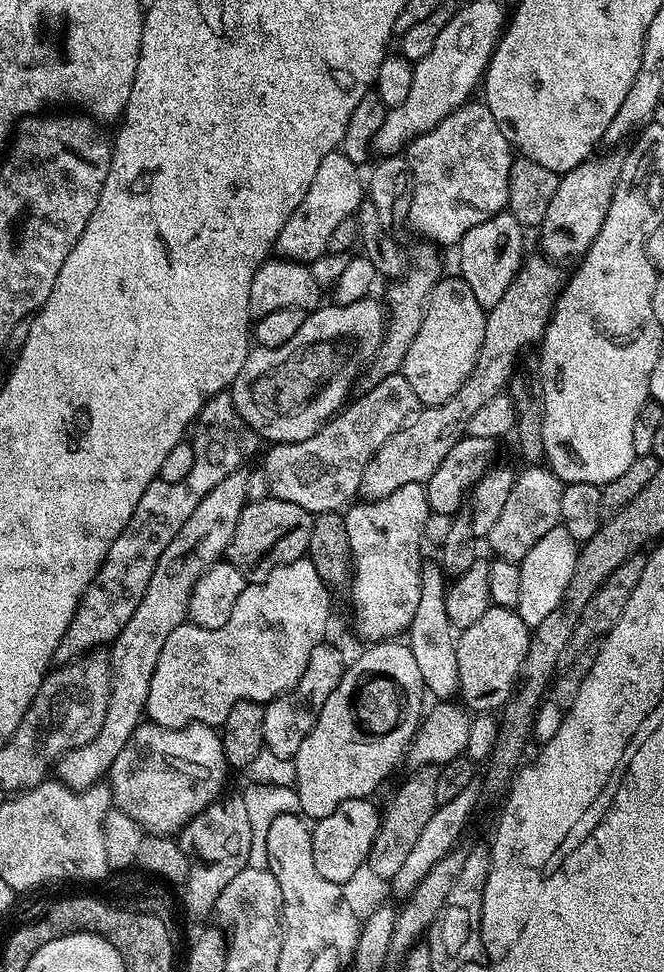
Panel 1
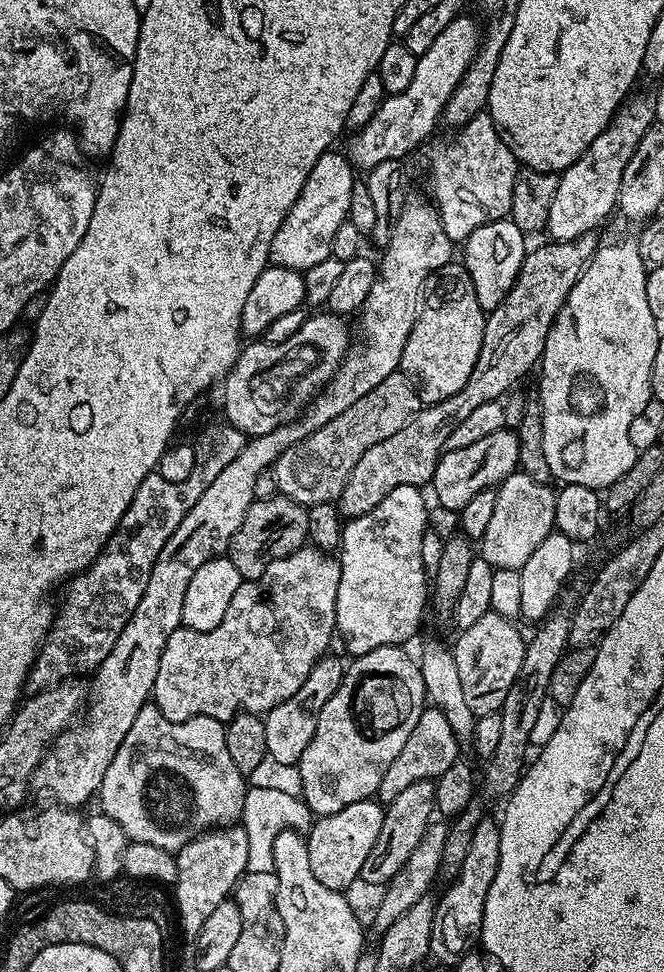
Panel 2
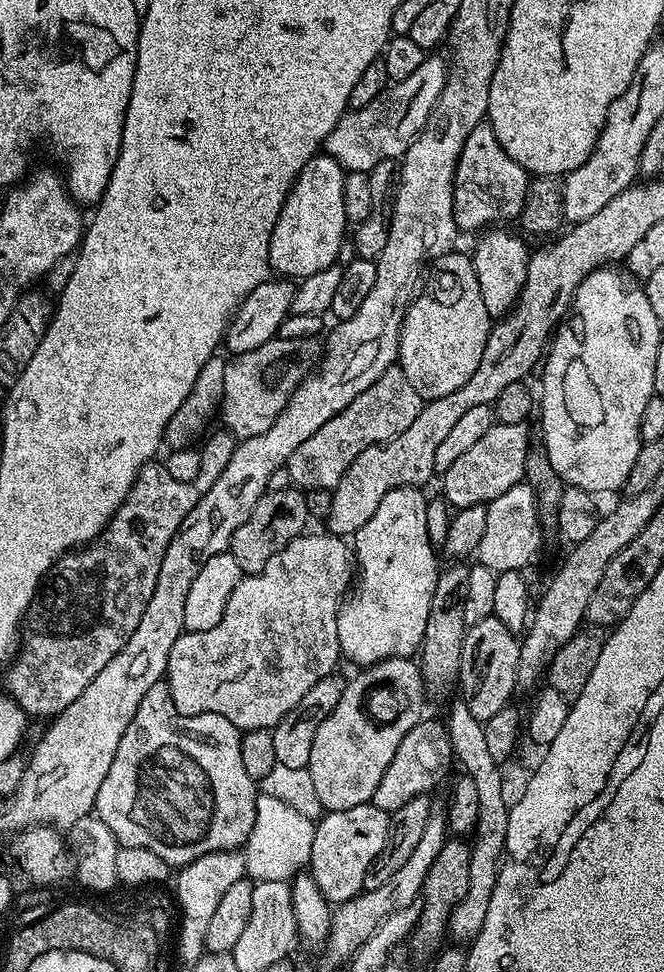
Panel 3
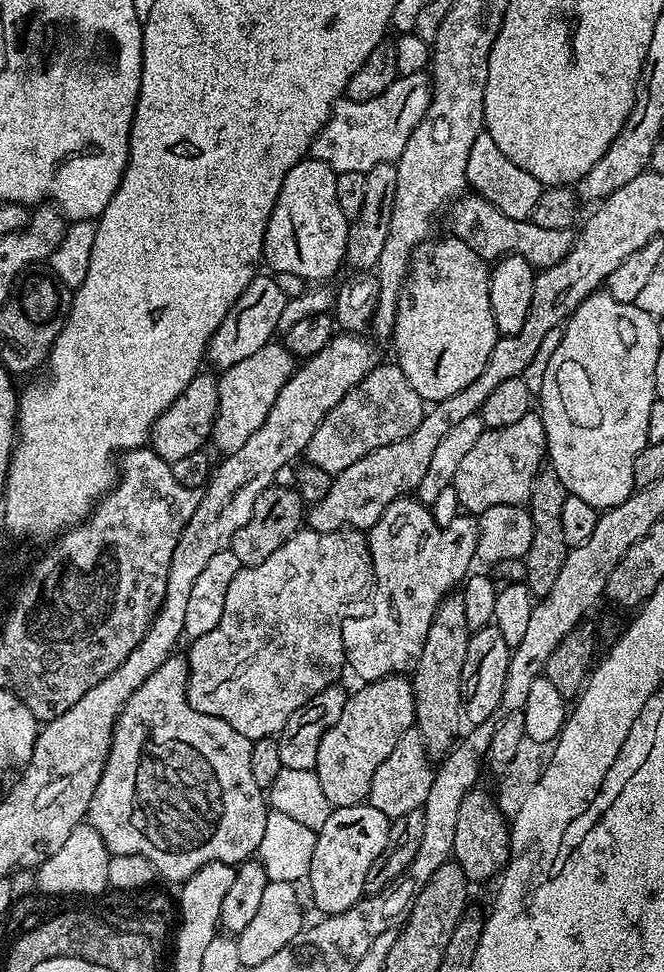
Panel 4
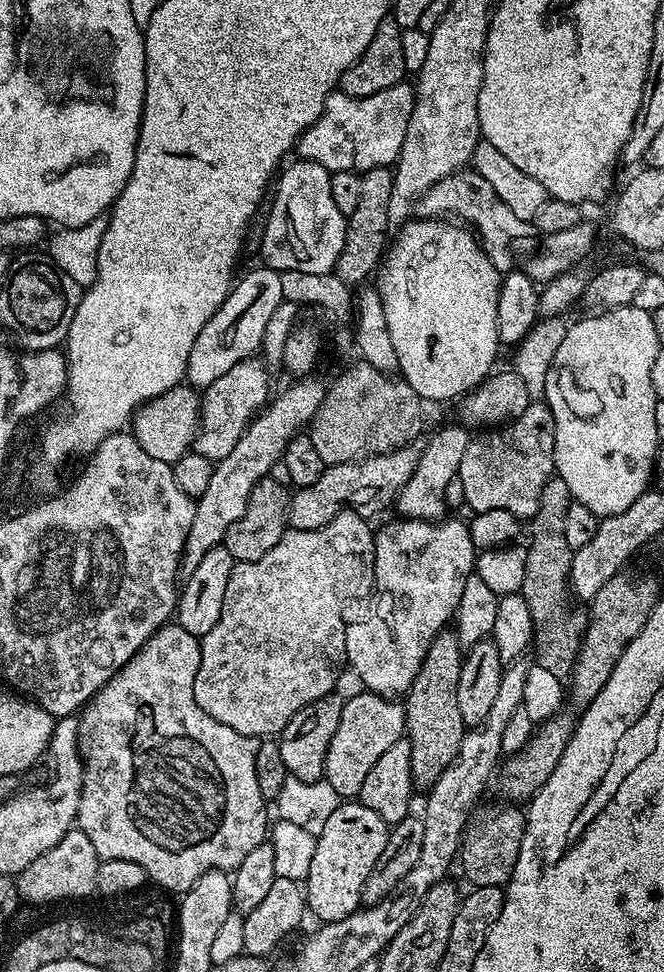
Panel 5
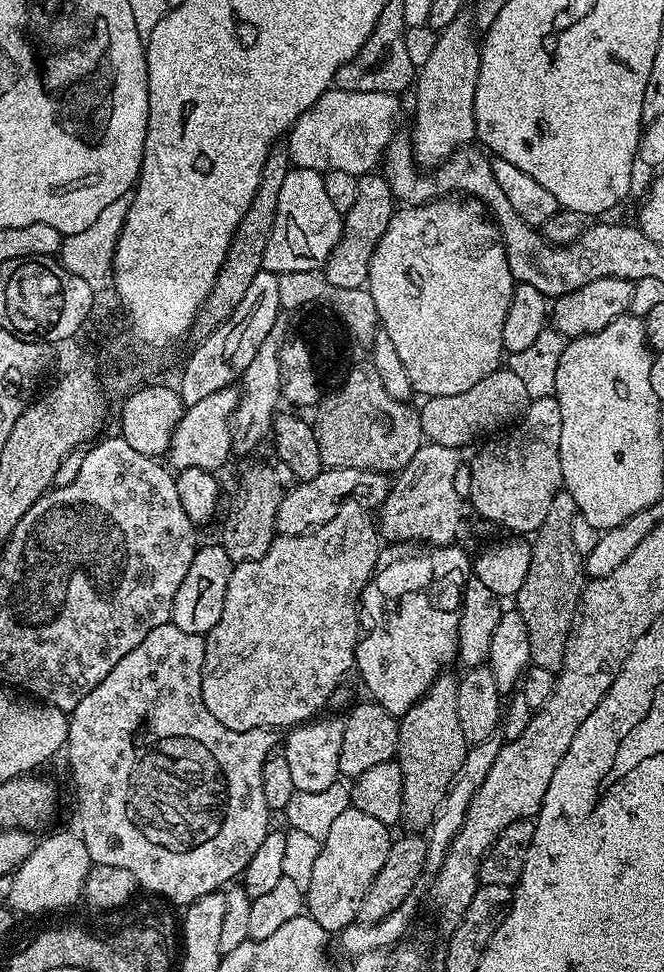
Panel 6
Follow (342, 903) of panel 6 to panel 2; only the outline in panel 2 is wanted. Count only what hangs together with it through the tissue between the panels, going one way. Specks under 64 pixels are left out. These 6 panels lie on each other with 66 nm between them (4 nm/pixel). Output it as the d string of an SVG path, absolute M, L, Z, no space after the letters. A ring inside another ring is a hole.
M375 799L354 802L354 806L338 810L338 814L319 817L306 836L314 878L335 892L344 892L355 880L359 881L366 858L370 858L380 837L383 821L384 808Z

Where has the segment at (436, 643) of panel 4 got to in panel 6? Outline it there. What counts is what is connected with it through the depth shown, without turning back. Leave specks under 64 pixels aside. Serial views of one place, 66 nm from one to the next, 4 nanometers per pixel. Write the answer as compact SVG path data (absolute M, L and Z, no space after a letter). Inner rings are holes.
M441 674L426 690L421 700L410 708L398 723L398 746L396 751L402 770L402 817L403 823L409 824L409 829L424 830L432 823L436 812L440 811L442 798L447 794L449 786L454 782L458 770L462 770L462 762L466 762L469 745L462 734L462 726L458 723L458 680L454 675Z

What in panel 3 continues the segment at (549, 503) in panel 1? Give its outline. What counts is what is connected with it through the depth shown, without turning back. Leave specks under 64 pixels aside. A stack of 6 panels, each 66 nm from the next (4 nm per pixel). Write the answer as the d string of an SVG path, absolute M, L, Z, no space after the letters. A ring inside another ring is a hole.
M526 482L515 484L486 506L485 533L476 551L477 563L497 574L521 571L537 552L544 535L532 487Z

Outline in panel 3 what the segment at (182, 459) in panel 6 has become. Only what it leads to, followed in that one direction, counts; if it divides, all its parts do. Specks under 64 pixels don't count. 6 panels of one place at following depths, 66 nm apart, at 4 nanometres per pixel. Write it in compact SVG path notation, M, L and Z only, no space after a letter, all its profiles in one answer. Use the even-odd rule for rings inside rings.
M274 338L258 350L239 353L236 360L225 370L225 392L222 403L223 427L236 437L237 441L254 438L274 426L274 418L282 414L290 402L294 390L307 376L311 376L322 359L322 344L319 339L282 340Z

